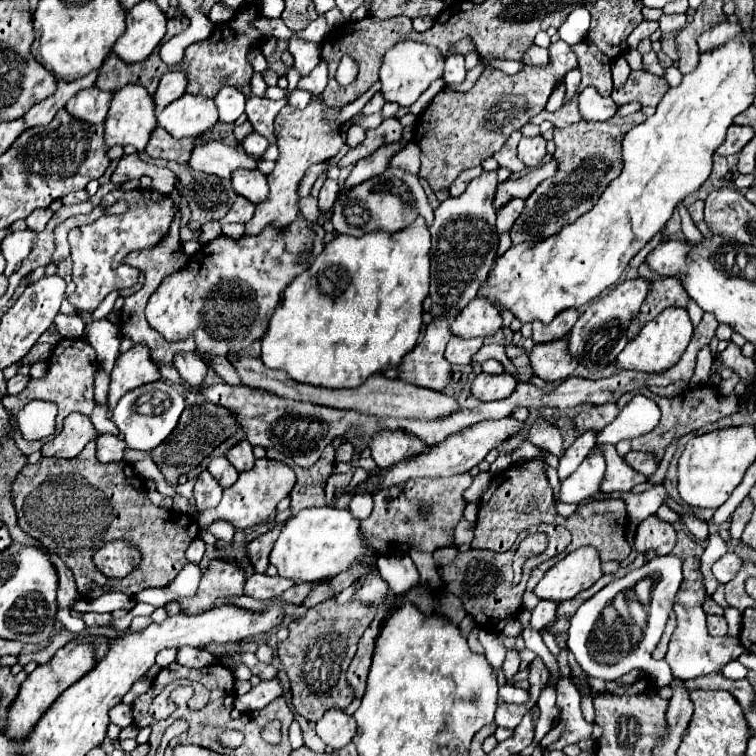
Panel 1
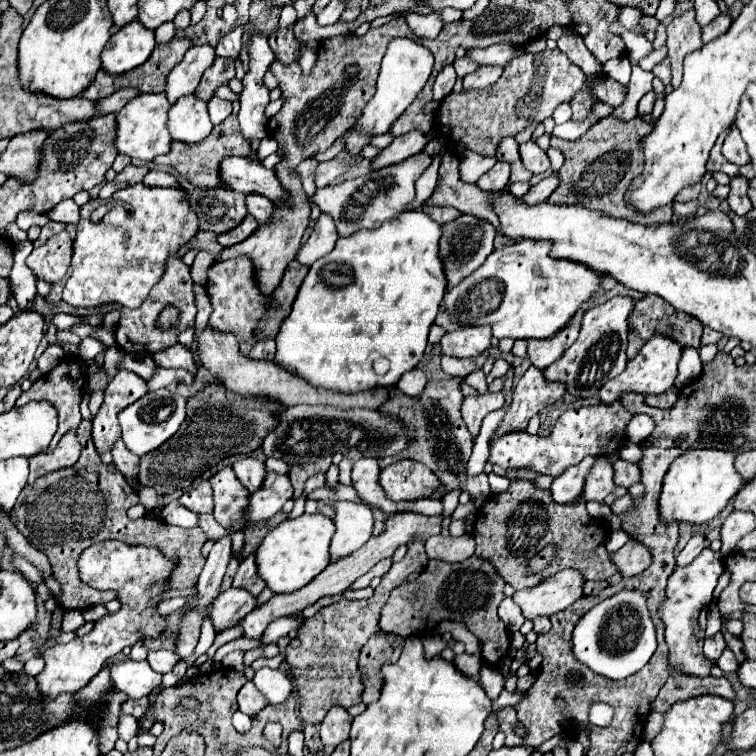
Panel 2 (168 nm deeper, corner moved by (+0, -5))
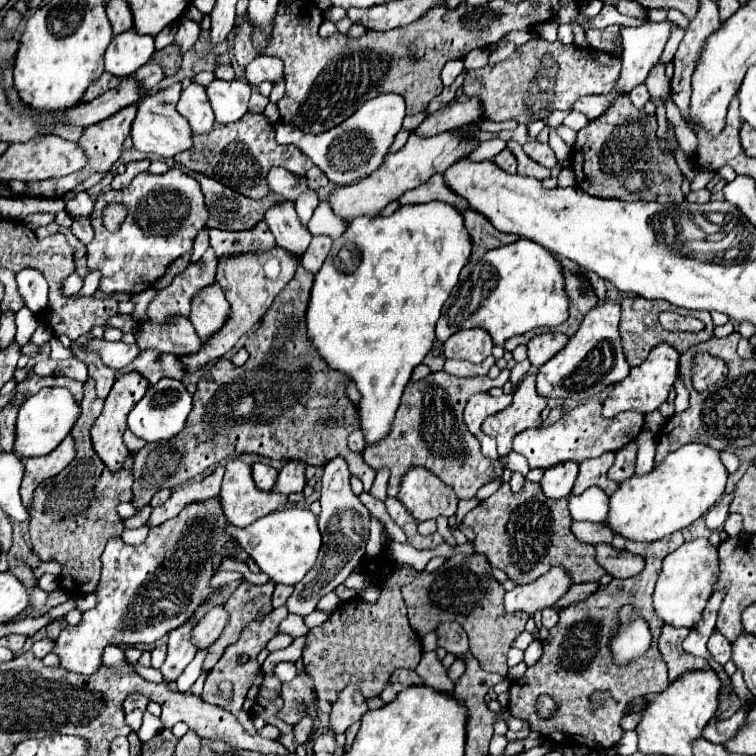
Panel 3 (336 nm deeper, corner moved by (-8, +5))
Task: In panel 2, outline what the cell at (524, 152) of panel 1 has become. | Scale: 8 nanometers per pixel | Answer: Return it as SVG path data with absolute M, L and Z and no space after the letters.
M534 140L520 144L520 158L522 158L522 164L532 174L540 174L540 172L546 172L550 168L550 160L548 160L546 152Z

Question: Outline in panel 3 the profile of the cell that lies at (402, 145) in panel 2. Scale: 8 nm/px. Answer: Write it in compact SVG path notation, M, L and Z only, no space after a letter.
M460 96L454 98L448 106L444 106L442 110L428 114L426 120L420 124L418 130L414 130L416 134L440 134L446 132L450 128L462 128L466 124L474 124L478 118L482 116L482 104L478 98L468 98L468 96Z

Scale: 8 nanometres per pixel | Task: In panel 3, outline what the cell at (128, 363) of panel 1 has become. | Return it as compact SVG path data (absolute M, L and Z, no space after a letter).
M124 374L124 376L120 376L114 382L108 398L104 400L102 414L98 416L98 420L92 426L92 432L90 432L92 448L94 448L94 452L98 454L98 458L104 462L104 466L110 472L118 472L118 470L124 468L124 462L128 458L128 450L126 450L126 446L122 442L122 434L128 428L126 426L126 416L136 406L136 402L140 402L140 398L146 394L146 390L148 390L148 382L144 378L138 378L138 374Z

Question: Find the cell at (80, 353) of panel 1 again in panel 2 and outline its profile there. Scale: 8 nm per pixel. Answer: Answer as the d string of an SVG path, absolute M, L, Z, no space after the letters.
M66 356L56 368L52 368L46 376L38 378L26 392L20 394L20 398L16 400L16 406L24 406L32 400L46 400L50 402L56 410L58 410L58 432L54 434L52 438L52 444L48 446L48 450L54 450L58 440L68 432L68 430L76 430L78 424L80 424L80 402L82 402L82 388L84 388L84 370L82 370L82 364L76 356Z

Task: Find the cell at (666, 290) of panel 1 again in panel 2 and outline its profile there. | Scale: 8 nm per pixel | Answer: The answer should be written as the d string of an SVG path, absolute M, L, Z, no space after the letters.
M646 294L636 302L634 312L630 314L630 338L628 338L628 358L634 358L642 344L658 332L670 332L682 346L700 348L702 324L686 312L678 312L666 300L656 294Z

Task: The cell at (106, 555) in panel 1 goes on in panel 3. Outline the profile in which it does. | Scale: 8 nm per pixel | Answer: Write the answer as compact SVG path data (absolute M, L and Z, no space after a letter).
M216 496L206 502L192 502L184 506L184 510L176 518L166 520L162 526L150 530L146 542L140 546L128 546L122 542L122 538L112 538L102 552L102 576L94 592L98 602L96 608L84 612L82 620L76 626L66 626L56 640L54 652L60 656L62 668L90 676L102 664L102 652L108 644L154 644L156 640L164 638L168 632L190 620L202 604L206 604L214 594L220 592L220 588L210 586L210 580L218 572L218 566L212 558L220 556L222 562L224 558L232 556L228 542L234 540L234 536L226 532L226 526L228 520L222 512L220 496Z

